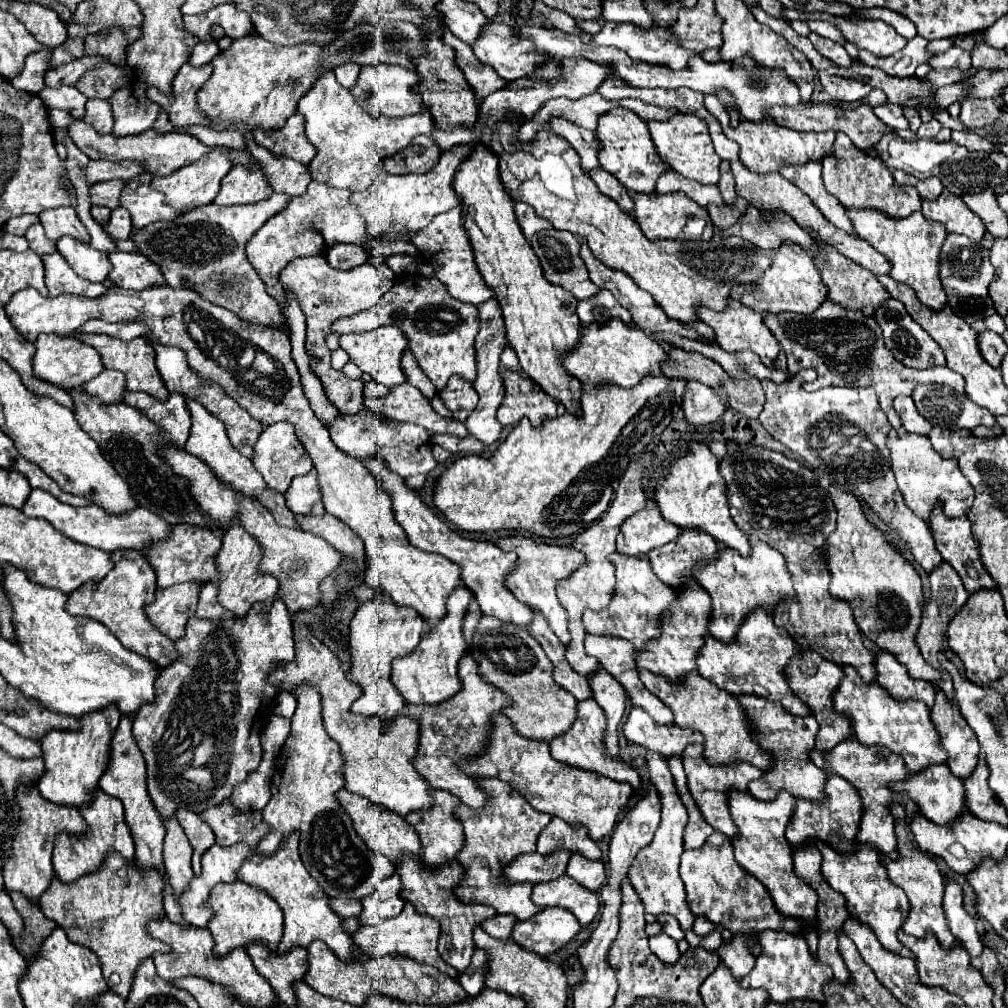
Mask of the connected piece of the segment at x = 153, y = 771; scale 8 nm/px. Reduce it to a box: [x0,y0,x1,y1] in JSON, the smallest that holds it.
[133,598,295,822]

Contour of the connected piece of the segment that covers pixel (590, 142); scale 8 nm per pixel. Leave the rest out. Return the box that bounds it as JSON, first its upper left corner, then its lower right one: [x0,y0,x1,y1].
[551,118,599,174]

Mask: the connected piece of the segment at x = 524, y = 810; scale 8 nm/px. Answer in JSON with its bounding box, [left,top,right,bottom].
[455,778,553,920]

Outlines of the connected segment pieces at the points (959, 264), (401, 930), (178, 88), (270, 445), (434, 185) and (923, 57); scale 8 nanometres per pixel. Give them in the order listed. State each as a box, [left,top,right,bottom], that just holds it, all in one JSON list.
[[939,234,995,324],[353,902,459,978],[147,64,229,130],[253,422,313,494],[351,144,471,240],[861,36,929,78]]

